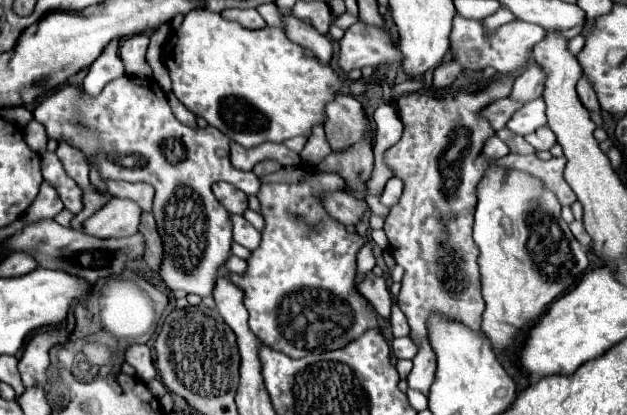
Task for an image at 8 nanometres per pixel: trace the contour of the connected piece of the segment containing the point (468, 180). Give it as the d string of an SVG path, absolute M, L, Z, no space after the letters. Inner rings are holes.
M498 74L488 88L478 92L448 92L440 98L428 94L404 94L396 100L398 116L404 124L404 134L392 148L386 150L386 164L390 164L394 176L404 180L404 194L396 206L390 208L386 216L384 232L390 240L390 254L394 256L396 264L404 268L402 290L398 294L398 306L406 314L410 324L410 338L418 346L418 354L414 356L414 368L408 374L408 386L428 394L430 384L436 376L436 360L434 350L430 348L428 338L428 320L434 314L442 314L454 322L466 324L466 328L474 332L482 332L482 312L486 308L482 300L482 284L478 272L478 246L472 240L472 224L474 224L474 206L476 206L476 184L484 176L486 166L492 160L482 156L482 146L486 138L492 134L490 126L478 112L490 104L490 100L506 98L514 84L514 76Z

